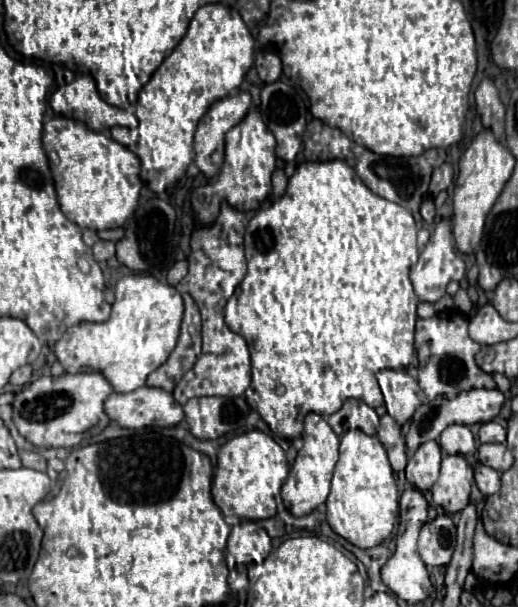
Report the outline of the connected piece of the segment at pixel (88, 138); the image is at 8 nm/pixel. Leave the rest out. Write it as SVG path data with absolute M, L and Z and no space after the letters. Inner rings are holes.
M57 116L49 120L43 128L43 148L49 158L49 168L53 174L57 200L63 214L81 228L107 230L121 228L125 220L137 208L141 180L139 180L139 158L83 122Z

